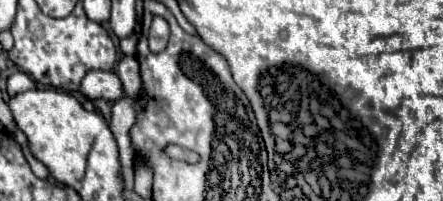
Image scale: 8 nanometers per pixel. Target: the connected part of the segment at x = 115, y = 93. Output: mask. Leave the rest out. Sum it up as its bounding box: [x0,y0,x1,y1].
[81,71,125,101]

